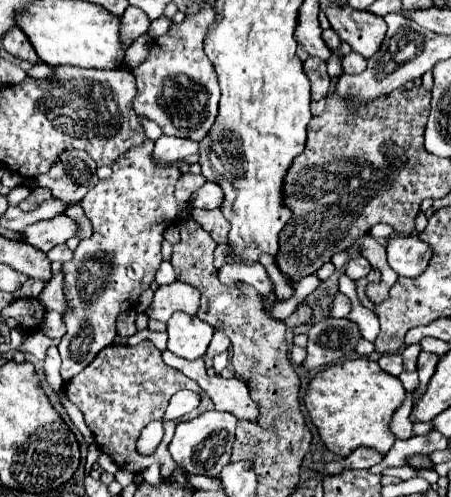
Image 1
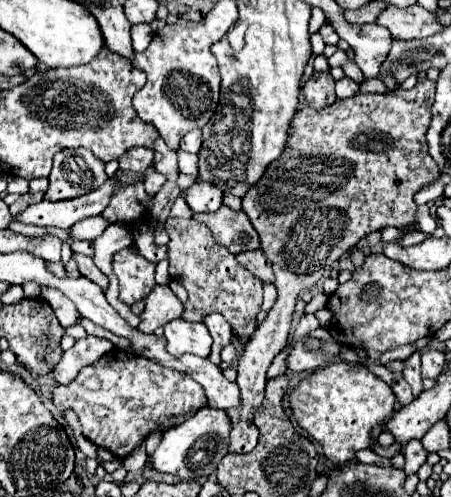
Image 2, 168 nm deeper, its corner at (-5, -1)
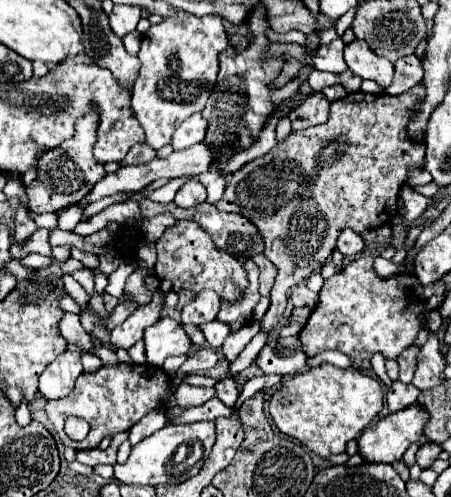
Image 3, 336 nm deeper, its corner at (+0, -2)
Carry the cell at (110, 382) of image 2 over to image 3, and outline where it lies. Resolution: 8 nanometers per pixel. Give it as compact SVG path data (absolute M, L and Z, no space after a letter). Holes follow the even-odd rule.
M105 365L105 367L97 369L95 373L83 373L77 379L75 389L65 399L47 401L45 411L65 447L73 447L77 451L79 449L95 449L95 447L99 447L103 437L107 437L107 435L113 437L119 431L131 429L151 409L165 403L169 393L171 393L169 377L157 367L151 367L151 365ZM69 415L83 417L91 425L87 439L71 441L65 435L63 423Z

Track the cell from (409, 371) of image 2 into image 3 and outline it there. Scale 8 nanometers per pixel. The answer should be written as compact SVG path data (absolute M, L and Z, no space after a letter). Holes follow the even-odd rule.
M395 381L385 395L385 405L389 407L389 413L397 413L401 409L411 407L417 401L417 395L419 389L415 385L405 385L401 381Z

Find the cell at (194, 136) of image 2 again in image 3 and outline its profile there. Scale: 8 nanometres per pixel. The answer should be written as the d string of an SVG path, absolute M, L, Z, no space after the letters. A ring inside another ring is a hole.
M201 113L191 115L175 129L173 141L171 141L173 149L185 149L185 147L191 147L191 145L203 141L207 135L207 127L209 127L209 121Z

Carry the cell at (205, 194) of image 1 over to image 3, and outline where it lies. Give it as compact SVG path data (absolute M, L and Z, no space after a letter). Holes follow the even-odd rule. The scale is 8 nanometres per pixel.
M189 179L187 183L181 185L181 189L177 191L173 203L179 205L179 207L193 207L197 203L203 203L207 199L207 193L205 193L205 187L195 181L195 179Z

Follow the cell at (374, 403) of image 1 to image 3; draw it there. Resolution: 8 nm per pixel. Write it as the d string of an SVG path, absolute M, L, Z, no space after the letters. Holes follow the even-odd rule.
M321 363L319 367L293 375L269 399L269 415L277 429L301 441L323 459L345 453L345 443L357 439L381 409L383 389L377 379L355 367L339 369L331 363Z

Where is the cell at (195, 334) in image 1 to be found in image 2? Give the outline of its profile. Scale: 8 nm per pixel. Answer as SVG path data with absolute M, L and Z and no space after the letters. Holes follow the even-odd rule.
M184 318L170 320L164 326L164 336L168 340L168 352L174 356L196 354L206 358L210 354L212 336L202 322L188 322Z

